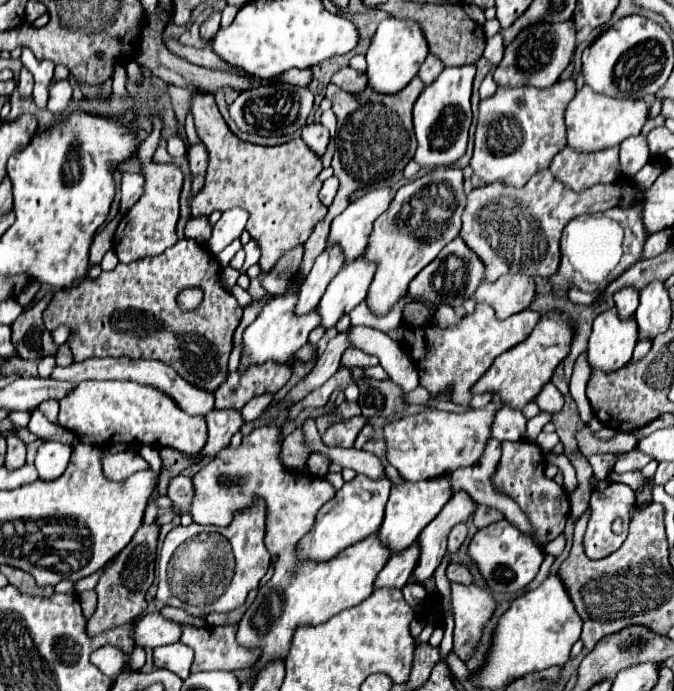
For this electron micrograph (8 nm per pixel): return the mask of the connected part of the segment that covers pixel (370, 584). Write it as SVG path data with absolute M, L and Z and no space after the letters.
M282 421L254 429L236 449L222 449L194 475L194 499L188 511L198 525L226 527L232 523L234 513L248 509L254 499L266 503L264 543L274 557L274 577L260 587L258 597L244 613L236 635L238 643L244 647L262 647L262 659L258 661L258 667L254 667L254 673L258 673L268 659L286 659L296 625L318 625L336 613L362 603L374 591L374 581L390 559L390 549L380 543L378 531L360 543L346 547L330 561L316 563L312 559L298 559L294 553L298 541L312 529L318 509L334 497L336 489L324 477L312 473L294 477L294 471L282 465L280 449Z

